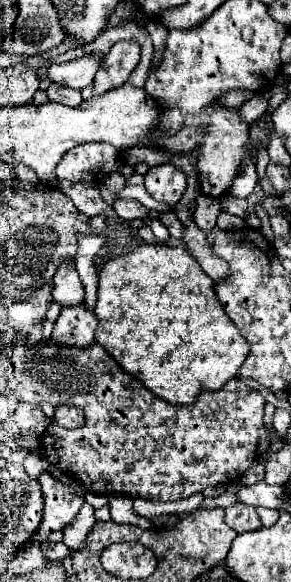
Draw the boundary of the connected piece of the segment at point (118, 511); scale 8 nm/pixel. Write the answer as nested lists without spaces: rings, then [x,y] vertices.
[[[117,494],[109,498],[109,508],[111,508],[111,520],[119,522],[119,524],[135,524],[139,528],[151,528],[151,520],[149,518],[139,518],[135,514],[131,514],[131,502],[133,498],[125,496],[125,494]]]

